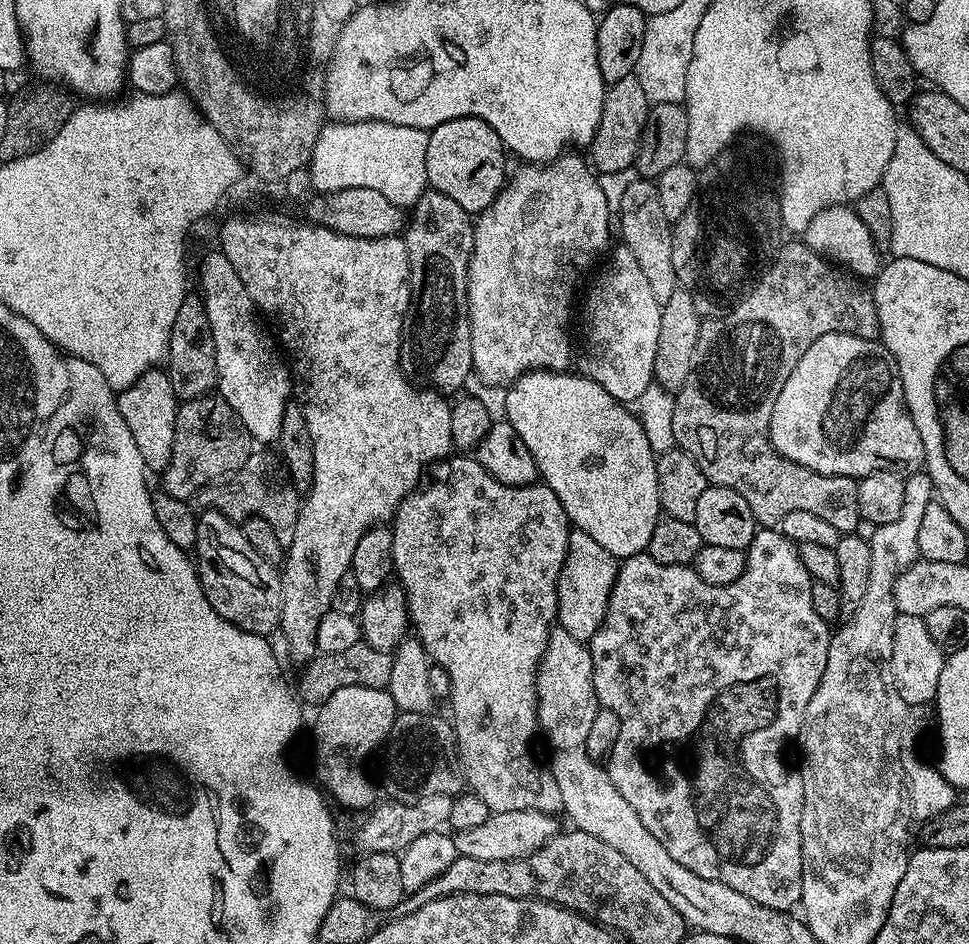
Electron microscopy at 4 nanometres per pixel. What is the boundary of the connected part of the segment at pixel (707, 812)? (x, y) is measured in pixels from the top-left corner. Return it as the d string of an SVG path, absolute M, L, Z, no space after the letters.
M764 526L756 531L746 549L742 574L730 586L710 586L702 582L692 566L666 566L662 562L654 562L654 558L647 554L629 556L619 565L604 621L587 645L593 660L592 685L596 691L597 705L601 709L609 708L620 723L616 741L612 744L612 753L606 761L608 777L614 786L618 786L618 794L622 794L622 798L634 806L638 818L642 818L642 826L646 826L646 830L650 830L650 834L662 842L666 854L670 854L674 862L682 862L682 866L686 866L686 870L694 870L698 878L722 882L730 886L730 890L738 890L738 894L746 894L746 898L779 912L795 909L800 904L802 894L800 827L804 809L804 783L799 767L793 761L792 764L788 761L784 751L788 743L791 740L793 743L800 735L806 706L810 706L810 698L814 698L814 690L818 690L822 670L826 670L830 639L830 625L818 618L810 599L813 583L797 545L772 526Z

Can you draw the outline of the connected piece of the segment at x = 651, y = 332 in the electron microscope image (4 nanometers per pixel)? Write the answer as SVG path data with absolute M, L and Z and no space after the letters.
M634 262L608 268L592 284L584 300L584 353L579 353L579 371L589 376L606 394L621 402L634 402L654 382L654 354L658 354L661 304L654 298L642 270Z

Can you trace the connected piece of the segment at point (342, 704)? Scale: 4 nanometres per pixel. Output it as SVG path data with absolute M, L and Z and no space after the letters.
M368 685L343 686L334 691L323 704L315 709L316 721L312 724L312 768L316 771L319 787L325 793L328 792L340 804L348 808L364 808L368 810L377 803L378 784L372 781L368 773L368 759L372 751L379 749L388 738L388 731L392 729L392 723L396 720L398 711L394 698L385 688L371 688Z

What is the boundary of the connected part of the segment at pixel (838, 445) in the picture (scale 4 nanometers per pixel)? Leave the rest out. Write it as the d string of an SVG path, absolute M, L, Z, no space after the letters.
M849 332L822 334L822 338L818 338L818 342L814 342L814 346L810 346L810 350L806 350L806 354L802 354L802 358L798 358L798 366L794 366L794 370L790 370L790 378L786 378L786 386L782 386L782 394L778 394L778 402L774 402L774 414L770 414L770 430L768 433L770 434L770 442L778 454L782 454L802 470L826 474L827 476L859 478L869 476L871 472L877 472L883 468L908 474L919 469L924 463L922 438L918 438L918 430L910 418L908 408L904 405L904 391L900 381L900 372L896 368L896 359L888 353L887 348L879 339L867 340Z

